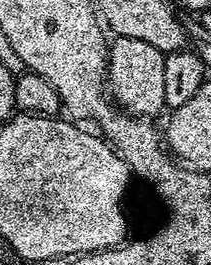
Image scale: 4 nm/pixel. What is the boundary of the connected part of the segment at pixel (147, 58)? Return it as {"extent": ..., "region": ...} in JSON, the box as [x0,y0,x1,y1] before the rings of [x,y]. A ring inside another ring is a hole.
{"extent":[105,37,165,117],"region":[[[115,37],[110,40],[107,53],[105,87],[120,111],[136,117],[155,117],[165,107],[165,52],[153,49],[149,41],[136,41],[134,37]]]}

